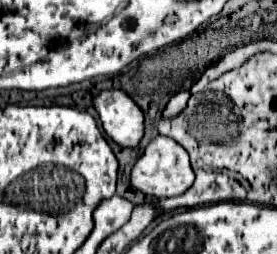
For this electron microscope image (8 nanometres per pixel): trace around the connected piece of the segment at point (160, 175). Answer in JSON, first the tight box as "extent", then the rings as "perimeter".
{"extent":[131,134,195,198],"perimeter":[[[161,134],[147,144],[145,152],[141,154],[141,158],[137,160],[137,164],[131,170],[131,186],[141,190],[143,194],[155,196],[155,198],[179,196],[193,184],[193,180],[195,180],[195,174],[191,170],[187,150],[181,144],[177,144],[173,138],[161,136]]]}

